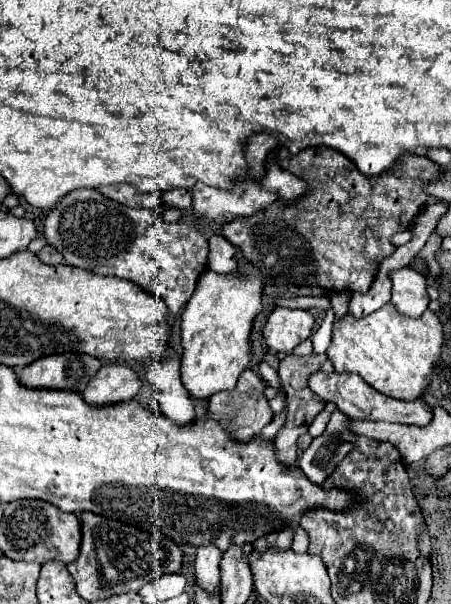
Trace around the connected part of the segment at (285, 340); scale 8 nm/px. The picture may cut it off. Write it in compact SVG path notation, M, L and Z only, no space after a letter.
M275 307L263 327L263 339L275 353L291 353L313 331L313 315L301 309Z

